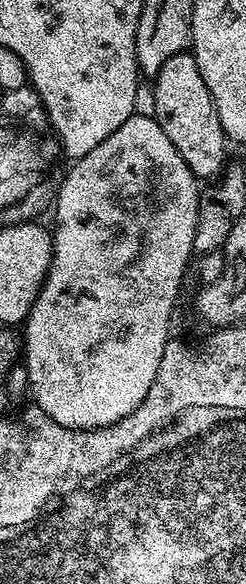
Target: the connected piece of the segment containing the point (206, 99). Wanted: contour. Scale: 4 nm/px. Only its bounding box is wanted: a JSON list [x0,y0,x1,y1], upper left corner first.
[152,52,227,179]

